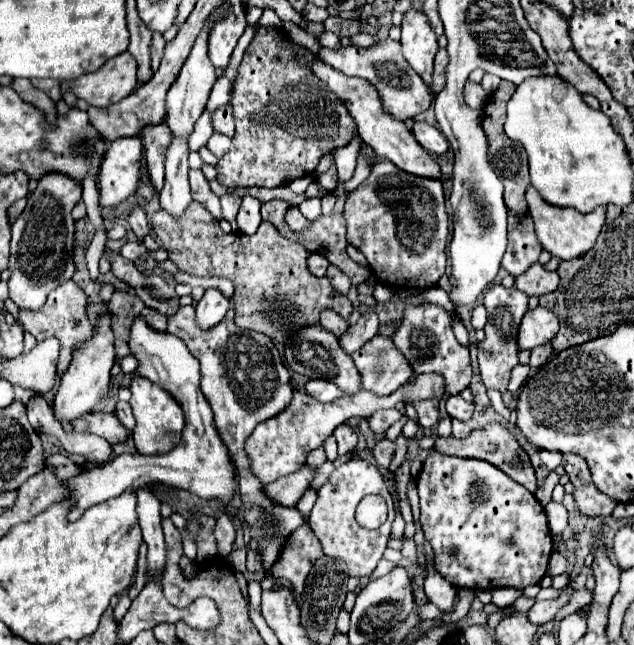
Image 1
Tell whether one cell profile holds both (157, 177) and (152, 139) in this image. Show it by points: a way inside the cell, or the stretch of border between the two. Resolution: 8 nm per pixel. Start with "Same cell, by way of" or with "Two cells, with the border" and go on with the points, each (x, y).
Same cell, by way of (156, 157)

